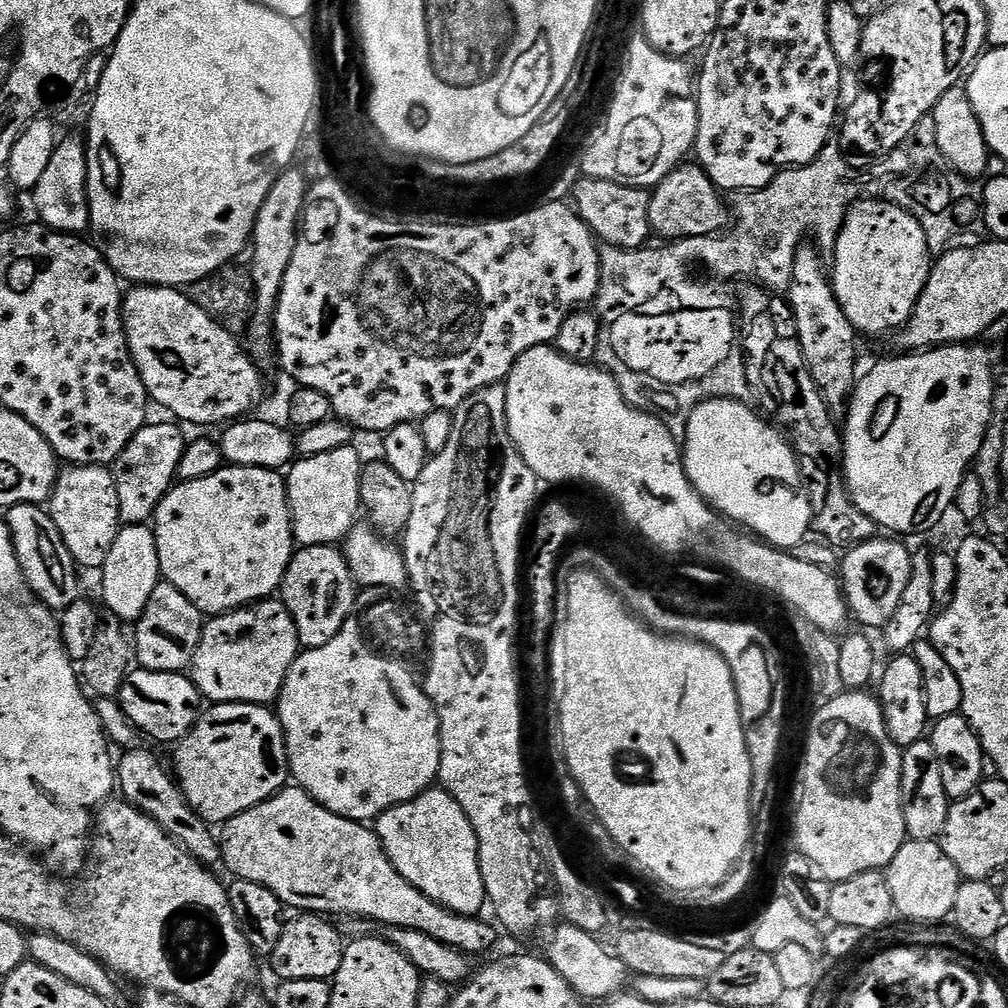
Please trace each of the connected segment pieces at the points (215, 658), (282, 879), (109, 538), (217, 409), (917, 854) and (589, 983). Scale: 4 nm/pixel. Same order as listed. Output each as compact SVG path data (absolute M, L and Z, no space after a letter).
M265 598L243 608L234 608L230 612L216 614L205 623L204 633L200 636L200 645L192 657L190 675L196 682L201 697L212 704L263 704L271 705L279 696L286 682L286 674L302 651L300 631L288 607L276 598Z
M299 786L285 787L258 806L238 814L223 825L218 839L223 867L228 867L233 877L266 886L289 909L300 908L296 910L304 914L334 912L342 918L367 918L389 928L413 928L465 954L484 952L496 940L497 929L480 920L479 915L466 916L444 908L406 882L406 878L394 870L379 836L367 823L347 820L326 810Z
M98 464L68 466L65 469L59 473L56 487L52 489L52 521L58 526L62 542L66 542L73 561L81 569L103 569L110 546L122 527L114 478L107 467Z
M138 284L129 287L122 296L124 333L128 349L153 405L161 404L173 412L177 421L188 424L220 424L239 421L260 400L264 384L260 381L257 361L239 344L233 333L227 332L213 316L208 316L200 305L179 288L161 288L155 284Z
M905 839L886 869L892 907L912 922L944 922L952 915L962 877L936 840Z
M561 923L561 928L552 936L552 941L548 944L546 959L548 963L558 970L562 977L577 996L585 1001L597 1000L603 1002L617 994L625 991L624 983L630 980L630 973L623 962L611 951L604 952L604 948L599 944L597 937L586 930L580 930L578 926L570 923Z

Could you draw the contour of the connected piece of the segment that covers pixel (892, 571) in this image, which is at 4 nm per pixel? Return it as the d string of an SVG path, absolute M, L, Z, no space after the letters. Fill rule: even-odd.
M870 540L854 543L844 553L844 576L842 587L844 599L853 617L861 620L863 627L883 629L898 608L902 598L902 590L906 590L906 582L910 580L913 553L900 540Z

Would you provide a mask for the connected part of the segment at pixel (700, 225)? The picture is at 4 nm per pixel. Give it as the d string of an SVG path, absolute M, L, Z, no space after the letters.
M695 163L675 168L661 184L656 185L648 202L648 223L660 236L676 238L719 233L726 222L726 200L704 169Z

